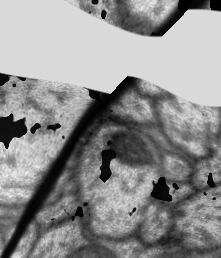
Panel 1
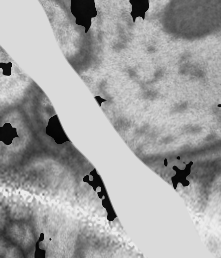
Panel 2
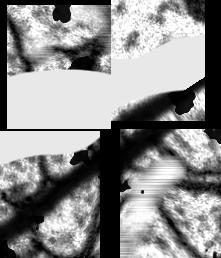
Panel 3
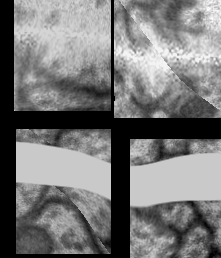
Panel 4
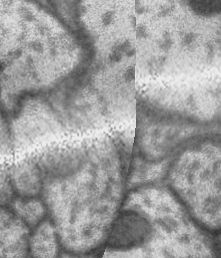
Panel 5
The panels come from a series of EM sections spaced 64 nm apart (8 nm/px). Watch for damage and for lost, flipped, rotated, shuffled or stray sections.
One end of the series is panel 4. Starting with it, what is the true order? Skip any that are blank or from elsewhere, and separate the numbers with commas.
4, 3, 5, 1, 2

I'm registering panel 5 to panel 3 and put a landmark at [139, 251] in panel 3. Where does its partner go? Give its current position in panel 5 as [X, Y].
[159, 236]

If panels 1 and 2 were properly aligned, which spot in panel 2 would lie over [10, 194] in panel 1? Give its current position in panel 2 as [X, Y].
[194, 138]

